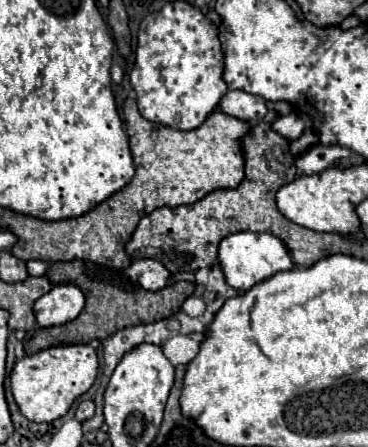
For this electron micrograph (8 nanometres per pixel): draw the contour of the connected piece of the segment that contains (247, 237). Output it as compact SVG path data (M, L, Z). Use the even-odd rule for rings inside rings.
M259 232L229 234L219 244L219 262L221 262L221 270L225 274L225 282L229 286L233 286L235 290L239 290L239 292L251 290L257 282L273 276L275 272L293 268L287 246L277 236L273 236L269 232L261 232L261 234Z

